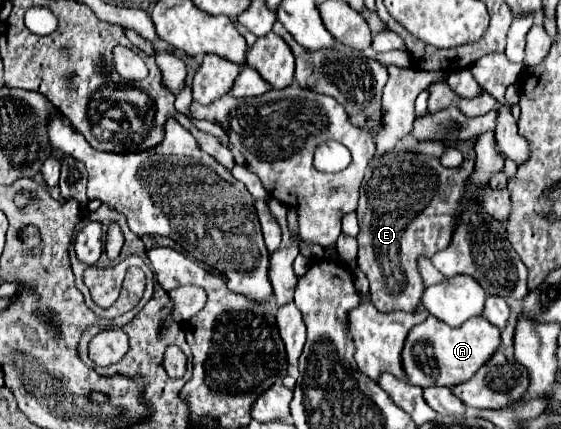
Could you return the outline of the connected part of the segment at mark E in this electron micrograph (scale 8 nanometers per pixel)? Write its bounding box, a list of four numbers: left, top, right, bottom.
[357,150,473,312]

